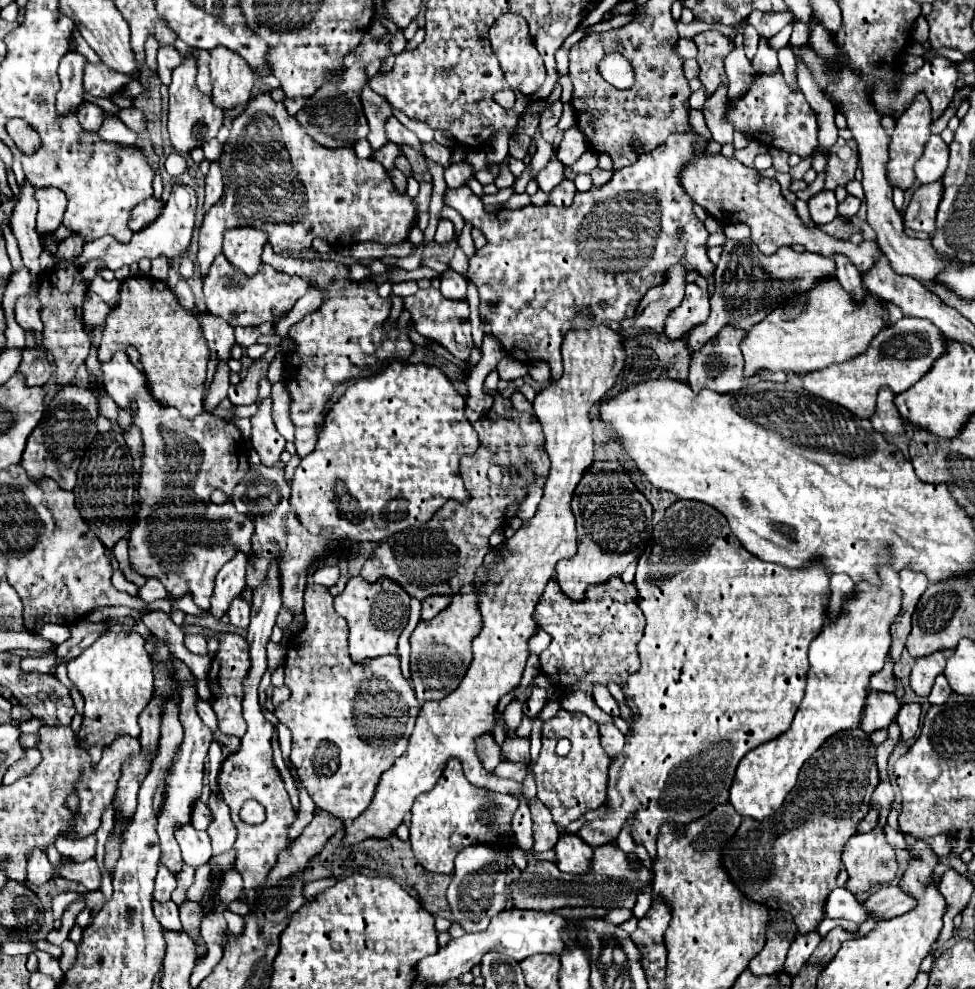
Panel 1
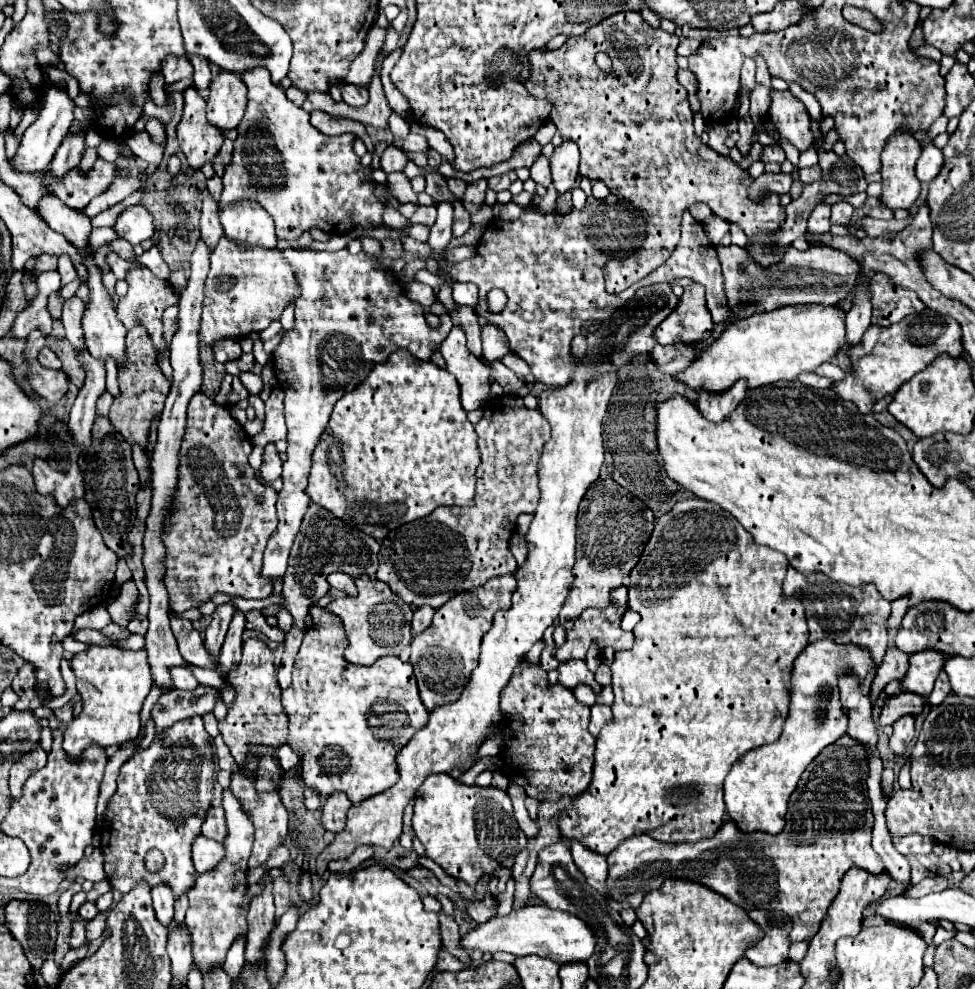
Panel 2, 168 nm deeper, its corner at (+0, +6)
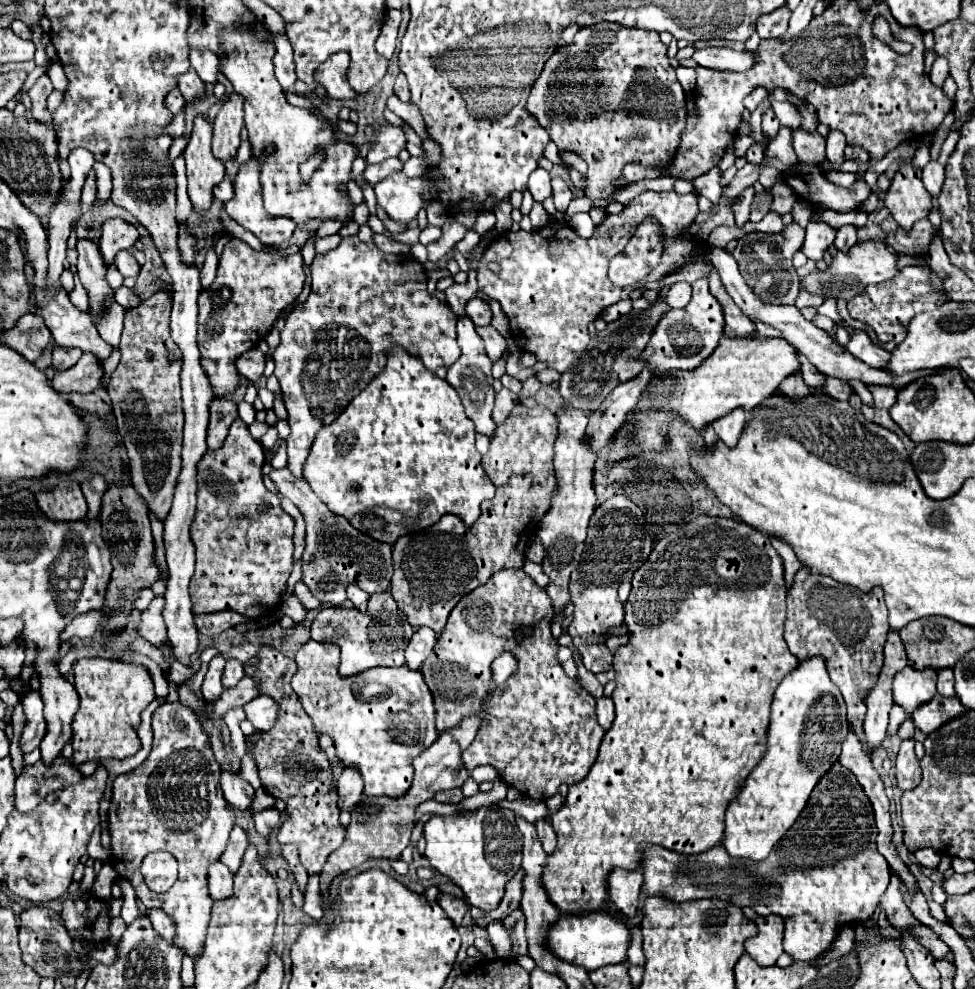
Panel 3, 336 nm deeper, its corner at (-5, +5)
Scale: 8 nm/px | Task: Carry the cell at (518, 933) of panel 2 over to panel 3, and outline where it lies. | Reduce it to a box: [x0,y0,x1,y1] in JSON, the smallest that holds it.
[548,913,630,971]

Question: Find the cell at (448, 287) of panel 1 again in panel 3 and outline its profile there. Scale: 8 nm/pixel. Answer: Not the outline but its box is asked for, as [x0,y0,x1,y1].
[466,297,492,325]

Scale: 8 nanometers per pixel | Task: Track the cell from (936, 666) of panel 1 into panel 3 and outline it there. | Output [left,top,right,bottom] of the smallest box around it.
[892,665,936,713]

